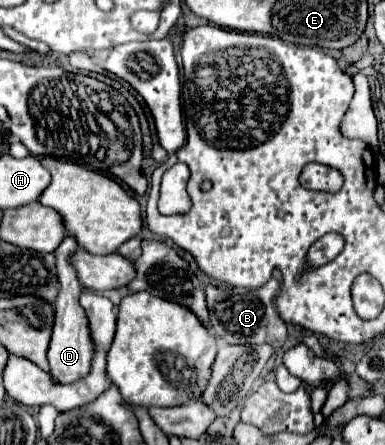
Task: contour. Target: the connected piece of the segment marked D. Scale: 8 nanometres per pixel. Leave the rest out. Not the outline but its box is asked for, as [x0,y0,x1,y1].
[49,236,95,382]

